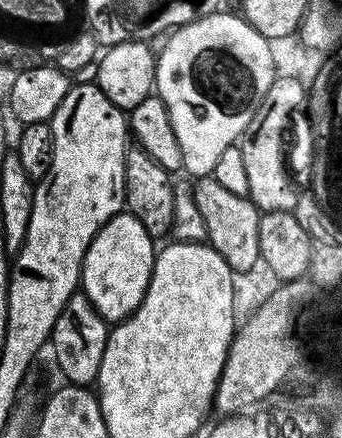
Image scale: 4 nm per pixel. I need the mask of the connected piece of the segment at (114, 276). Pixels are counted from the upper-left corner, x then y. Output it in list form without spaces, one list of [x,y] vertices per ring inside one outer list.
[[[129,212],[116,213],[95,235],[81,268],[80,288],[85,297],[91,299],[95,311],[104,321],[124,321],[143,303],[143,295],[151,283],[154,238],[149,236],[147,227],[139,223]]]

